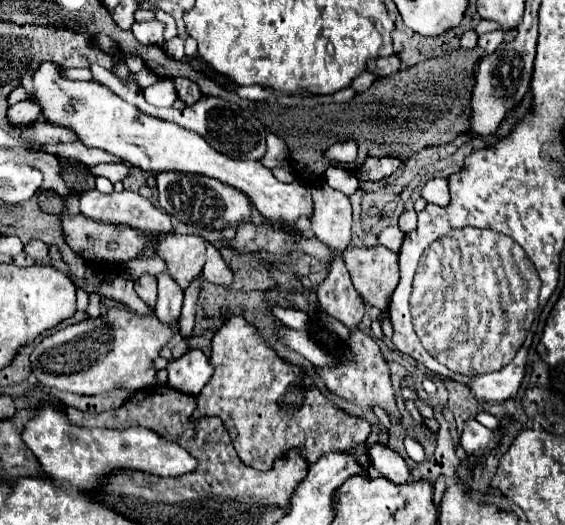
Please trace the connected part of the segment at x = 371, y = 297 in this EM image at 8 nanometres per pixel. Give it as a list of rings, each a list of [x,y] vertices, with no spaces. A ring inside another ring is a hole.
[[[381,244],[375,248],[347,248],[345,264],[363,300],[385,312],[389,296],[399,284],[397,254]]]

